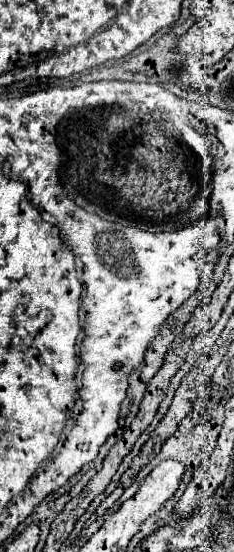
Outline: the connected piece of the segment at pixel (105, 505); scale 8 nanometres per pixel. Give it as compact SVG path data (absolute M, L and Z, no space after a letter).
M119 484L119 486L117 486L117 488L115 488L115 490L101 502L101 504L99 504L99 508L97 508L97 516L103 516L103 514L113 506L113 502L123 494L123 490L125 490L125 488Z

